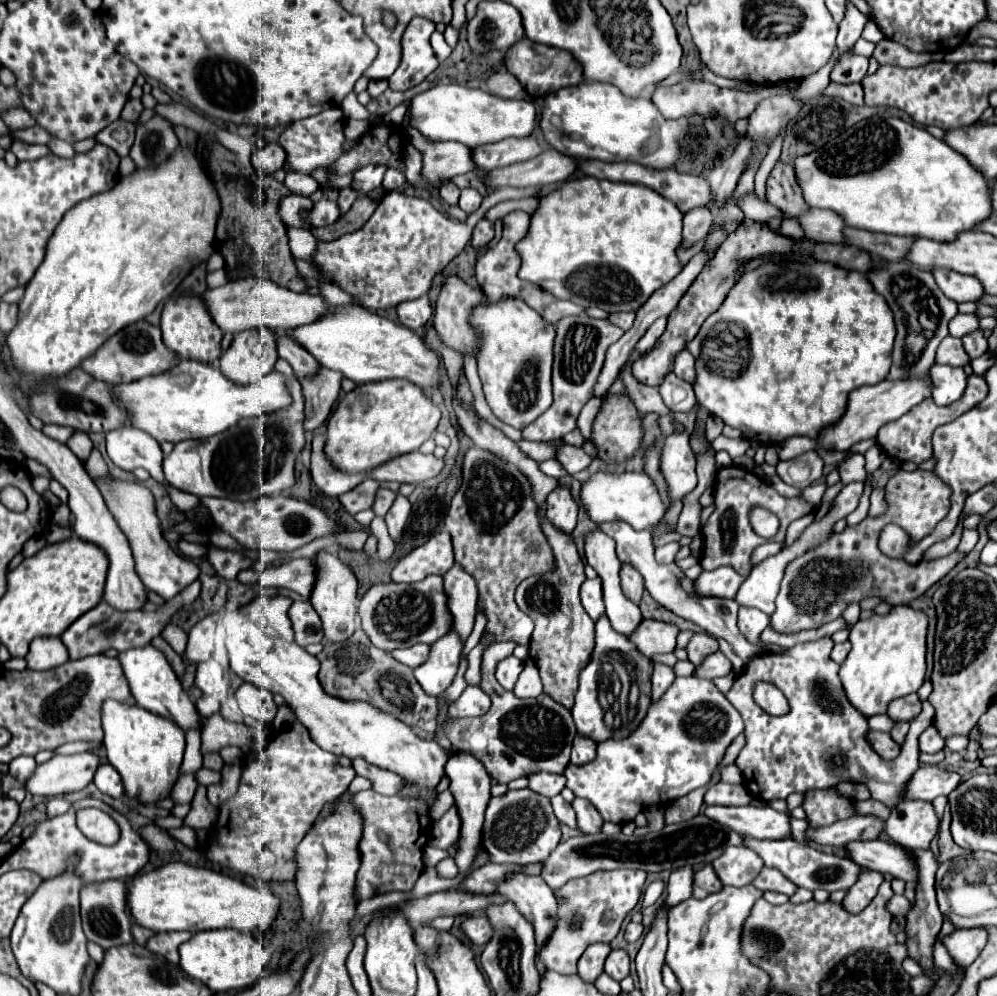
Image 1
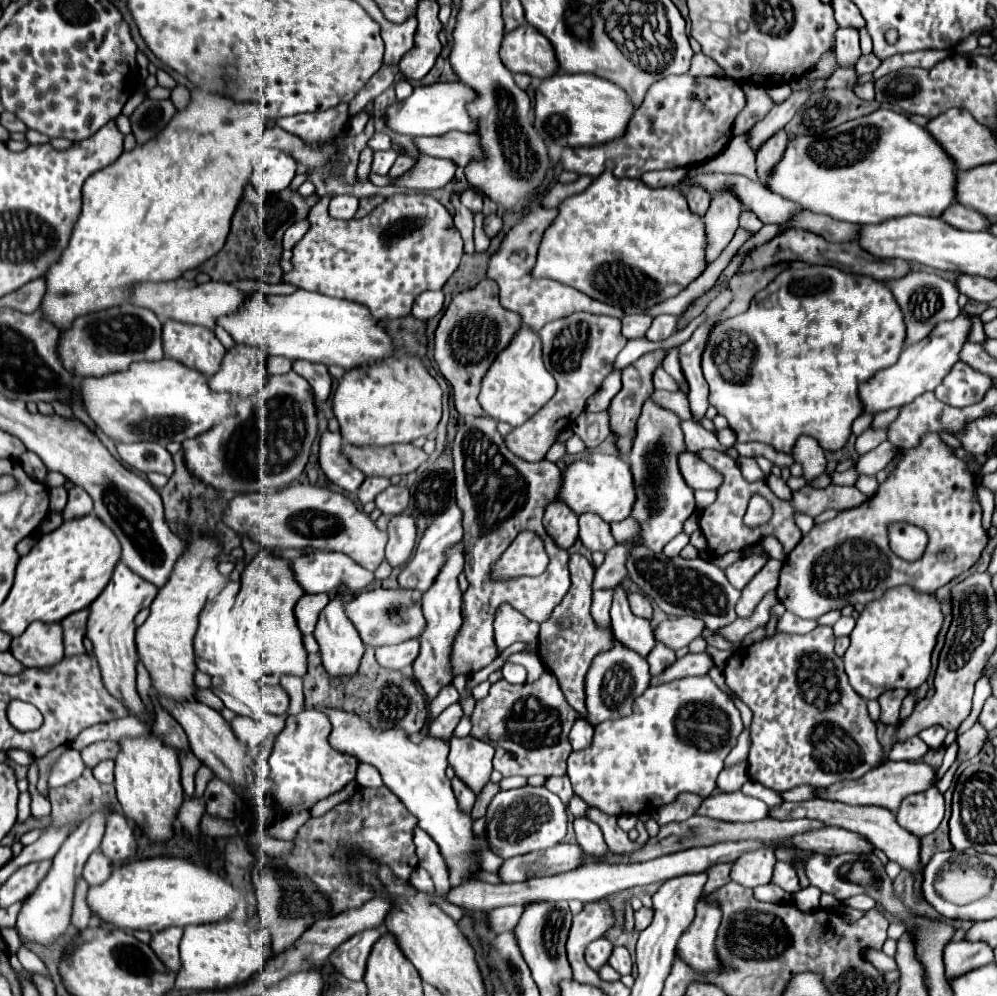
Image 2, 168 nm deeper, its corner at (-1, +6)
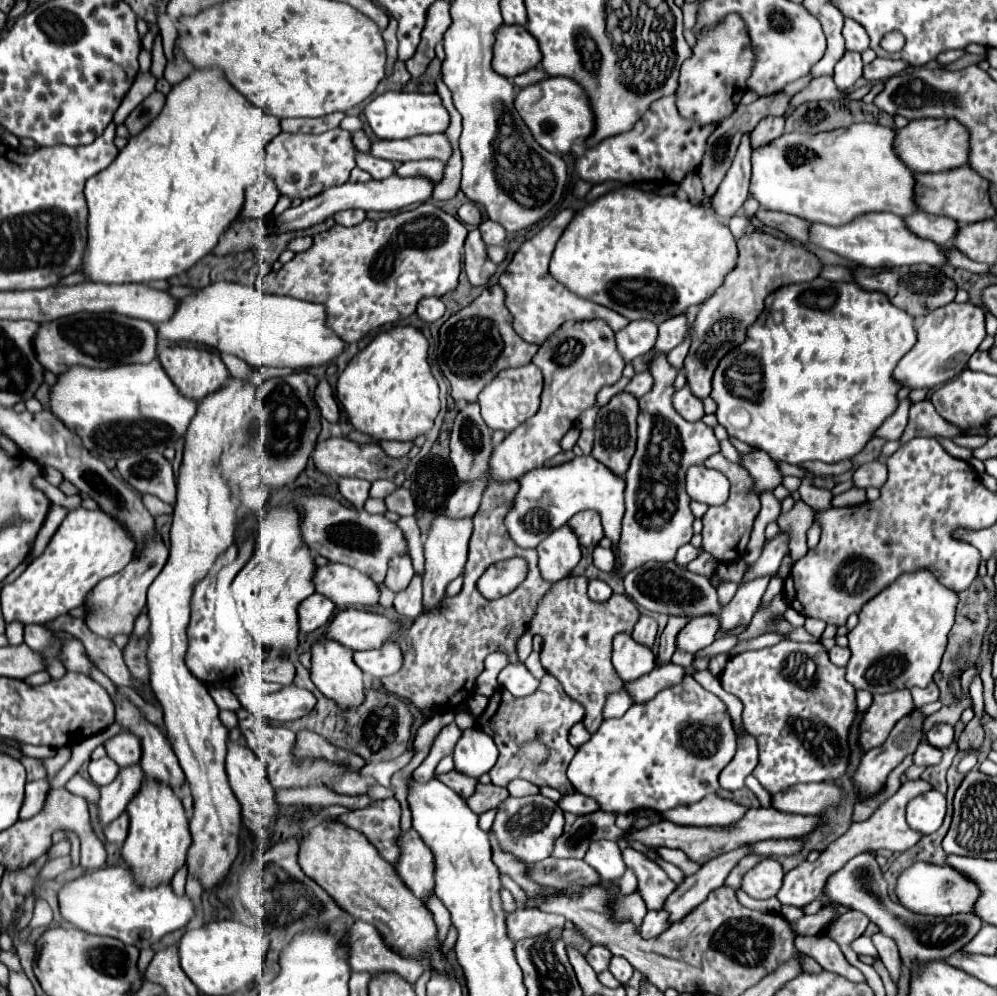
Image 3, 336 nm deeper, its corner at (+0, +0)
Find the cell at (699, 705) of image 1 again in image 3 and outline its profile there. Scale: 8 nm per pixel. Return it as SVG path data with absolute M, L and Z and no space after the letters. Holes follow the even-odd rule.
M685 676L673 688L661 690L653 700L645 704L633 704L625 716L603 720L597 734L579 746L575 758L569 764L567 778L577 792L593 796L601 804L601 810L633 812L649 808L661 814L667 808L693 804L707 794L717 792L719 774L735 756L735 748L735 732L725 704L715 694L701 688L693 676Z

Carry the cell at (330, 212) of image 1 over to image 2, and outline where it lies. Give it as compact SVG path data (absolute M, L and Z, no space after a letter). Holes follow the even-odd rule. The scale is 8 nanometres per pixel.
M332 196L330 200L330 216L340 220L354 218L358 210L358 198L356 196Z

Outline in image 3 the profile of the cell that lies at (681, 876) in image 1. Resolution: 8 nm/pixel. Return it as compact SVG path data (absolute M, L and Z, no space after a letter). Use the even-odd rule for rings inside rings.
M745 844L745 846L739 846L737 850L715 856L709 862L705 862L699 872L695 872L693 876L687 876L685 882L675 888L675 892L669 896L665 904L665 910L671 914L669 916L671 924L687 916L693 906L701 904L709 896L711 890L723 886L729 872L739 864L741 858L749 854L749 850L751 850L751 844Z

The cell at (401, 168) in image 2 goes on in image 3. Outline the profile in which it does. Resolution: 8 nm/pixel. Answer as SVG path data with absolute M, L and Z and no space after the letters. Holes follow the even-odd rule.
M417 160L417 162L405 162L399 166L399 176L421 176L431 180L433 184L439 184L443 180L445 162L441 160Z

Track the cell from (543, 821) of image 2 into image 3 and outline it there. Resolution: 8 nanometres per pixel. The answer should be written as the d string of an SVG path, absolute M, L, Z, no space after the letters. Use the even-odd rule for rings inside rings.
M541 794L523 796L523 798L509 796L499 806L499 812L497 812L497 818L495 818L491 830L495 832L501 848L505 848L507 852L513 852L513 856L517 856L519 860L535 864L551 854L555 840L563 832L563 824L565 824L563 810L559 808L557 802L553 802Z

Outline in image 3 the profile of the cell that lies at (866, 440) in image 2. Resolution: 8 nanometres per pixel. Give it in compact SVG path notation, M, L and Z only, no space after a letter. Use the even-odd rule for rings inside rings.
M903 398L899 408L895 410L893 416L889 416L883 426L877 430L877 436L881 438L887 438L887 440L897 440L901 438L905 426L907 426L907 414L909 414L909 408L911 408L911 400L909 398Z

